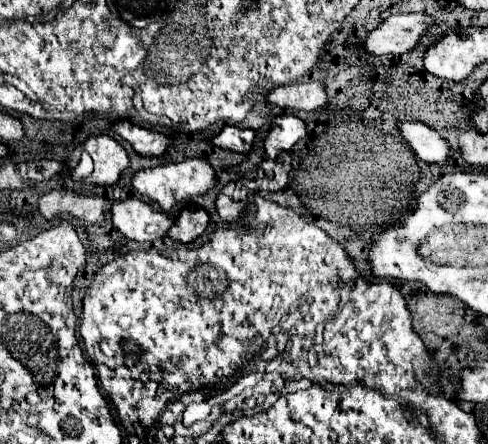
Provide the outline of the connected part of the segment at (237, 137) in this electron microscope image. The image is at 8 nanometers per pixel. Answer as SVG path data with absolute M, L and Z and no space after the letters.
M223 127L223 131L211 139L217 147L227 149L227 151L237 151L237 153L249 153L253 149L255 141L255 131L253 129L243 129L243 127Z

